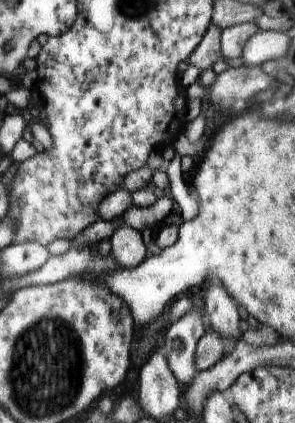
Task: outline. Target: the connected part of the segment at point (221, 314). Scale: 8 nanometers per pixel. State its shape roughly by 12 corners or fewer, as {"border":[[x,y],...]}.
{"border":[[218,282],[205,294],[212,329],[224,356],[241,340],[235,299]]}

